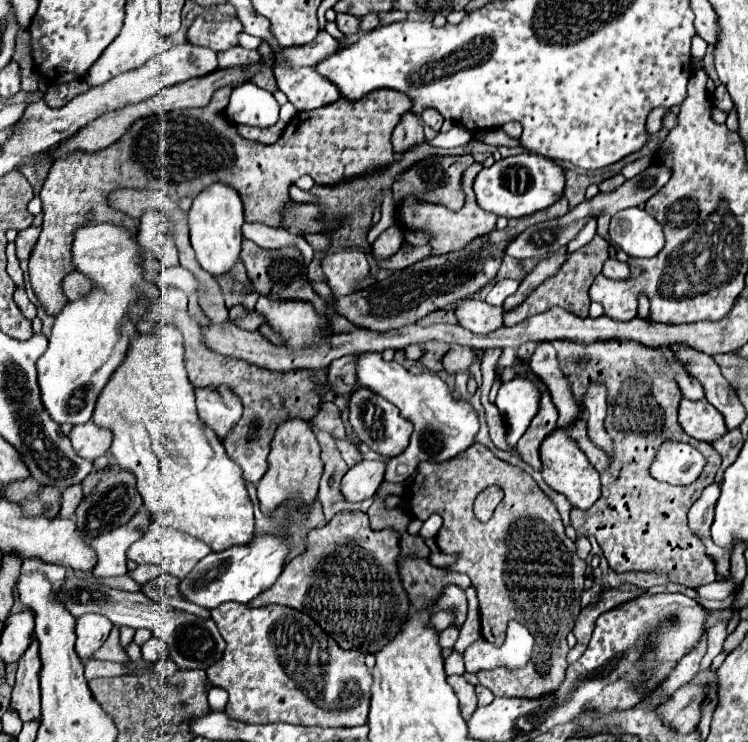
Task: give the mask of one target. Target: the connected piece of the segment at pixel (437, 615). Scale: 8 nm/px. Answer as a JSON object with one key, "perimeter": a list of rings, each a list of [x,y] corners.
{"perimeter":[[[444,610],[434,612],[434,614],[432,614],[432,618],[430,618],[430,624],[432,624],[432,628],[434,628],[436,632],[446,630],[450,622],[452,622],[452,612],[444,612]]]}

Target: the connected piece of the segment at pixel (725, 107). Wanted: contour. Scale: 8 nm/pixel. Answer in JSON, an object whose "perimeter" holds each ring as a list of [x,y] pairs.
{"perimeter":[[[720,84],[716,90],[714,90],[714,106],[718,106],[722,112],[730,112],[732,110],[732,100],[730,100],[730,96],[728,96],[728,90],[724,88],[724,84]]]}

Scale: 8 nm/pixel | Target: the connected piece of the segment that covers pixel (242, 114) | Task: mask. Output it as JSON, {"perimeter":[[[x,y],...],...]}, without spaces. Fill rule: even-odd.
{"perimeter":[[[246,84],[246,90],[232,90],[226,116],[234,124],[270,128],[278,122],[280,106],[276,98],[254,84]]]}

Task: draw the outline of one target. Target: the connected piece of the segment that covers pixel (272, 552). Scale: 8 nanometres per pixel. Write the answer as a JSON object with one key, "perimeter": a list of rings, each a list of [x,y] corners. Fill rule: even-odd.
{"perimeter":[[[282,530],[278,536],[274,534],[254,534],[252,542],[248,546],[234,546],[224,552],[212,552],[206,558],[202,558],[192,572],[178,582],[178,592],[184,600],[194,602],[202,608],[218,608],[224,602],[240,602],[248,604],[252,598],[256,598],[260,592],[268,590],[276,578],[280,576],[284,568],[284,558],[288,554],[288,542],[282,536]]]}

